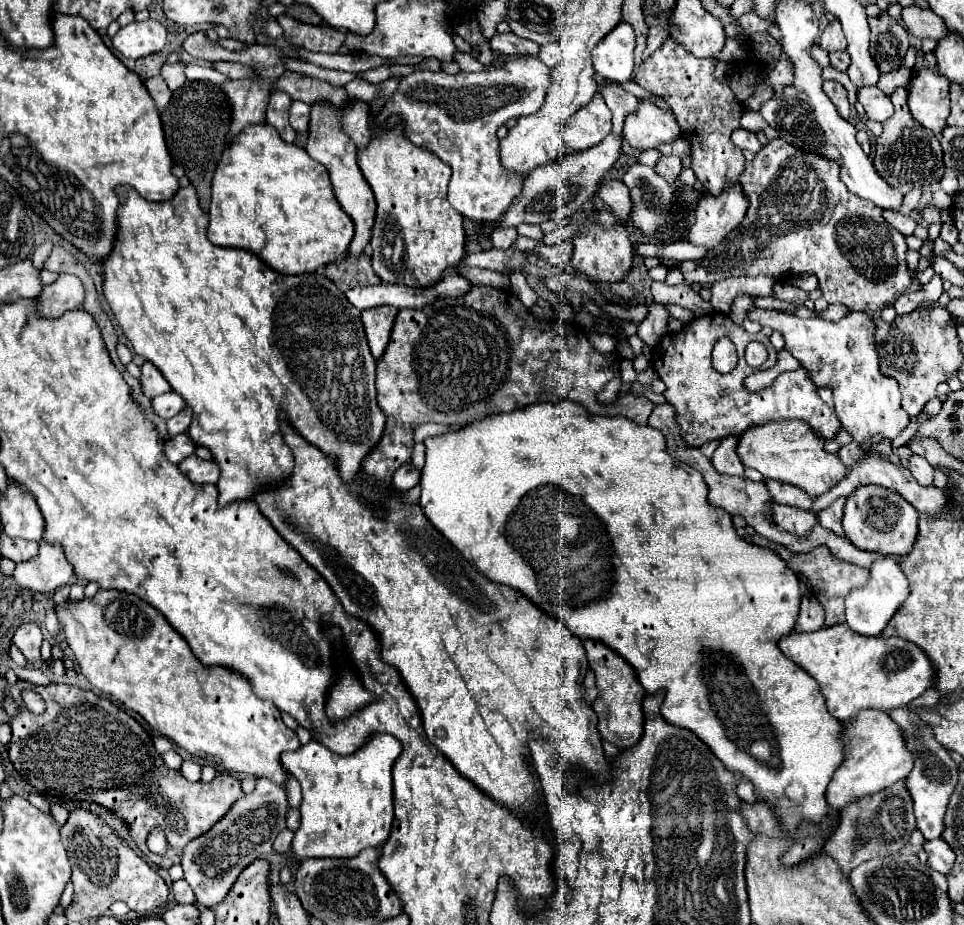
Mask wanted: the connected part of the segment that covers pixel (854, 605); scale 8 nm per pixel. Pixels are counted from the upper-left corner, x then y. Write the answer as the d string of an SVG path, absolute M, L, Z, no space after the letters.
M892 558L892 574L876 570L876 578L870 578L864 586L852 588L846 596L846 624L862 636L878 636L890 618L896 614L896 610L902 606L902 602L910 594L910 584L900 570L900 564Z

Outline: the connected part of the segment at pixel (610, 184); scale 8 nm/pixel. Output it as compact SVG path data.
M604 180L598 186L596 196L620 218L620 220L628 220L628 210L632 206L630 202L630 194L628 188L624 186L624 182L620 180Z

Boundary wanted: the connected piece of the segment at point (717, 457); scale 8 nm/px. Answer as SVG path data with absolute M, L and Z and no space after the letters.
M728 436L720 442L716 452L712 454L712 464L720 474L744 476L744 464L736 454L736 442L738 442L736 436Z

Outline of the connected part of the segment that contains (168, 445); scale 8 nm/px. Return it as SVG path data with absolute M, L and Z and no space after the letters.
M178 434L178 436L174 436L174 438L164 440L164 456L166 456L172 464L176 464L176 462L180 462L182 458L186 458L188 454L192 454L194 448L196 448L196 444L194 444L186 434Z

